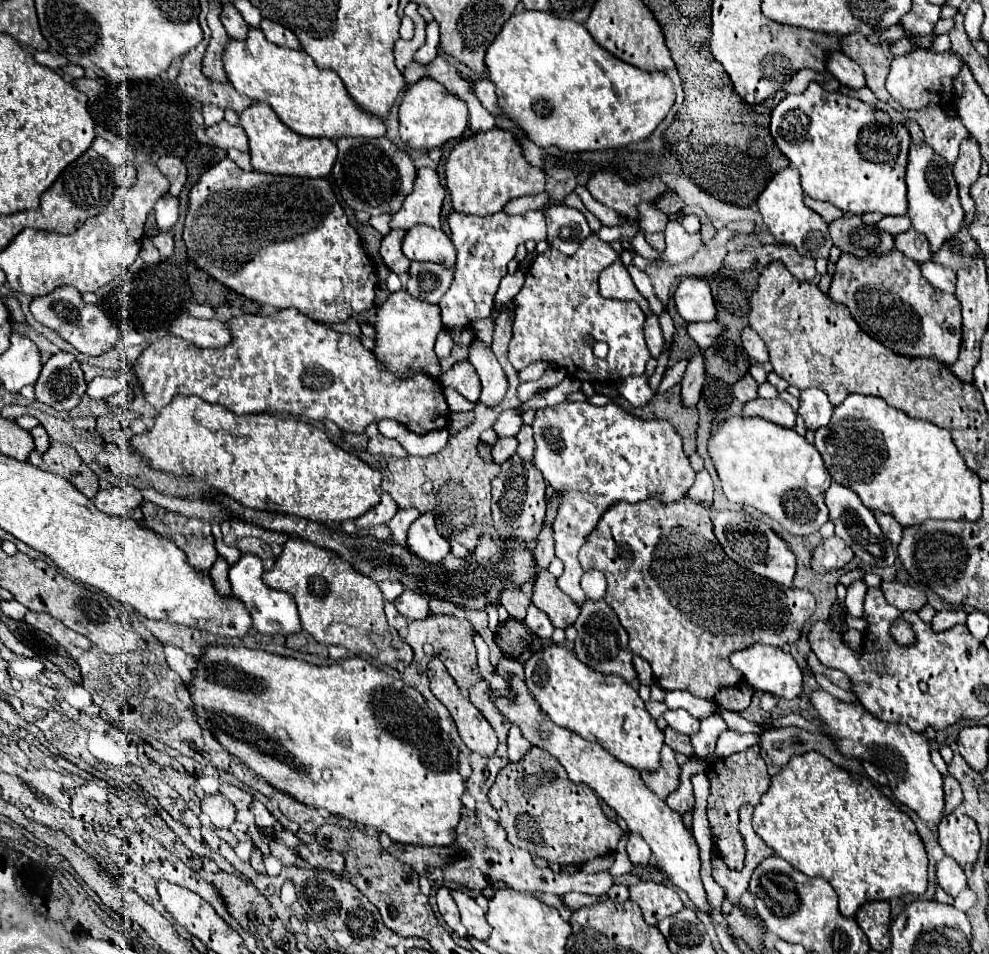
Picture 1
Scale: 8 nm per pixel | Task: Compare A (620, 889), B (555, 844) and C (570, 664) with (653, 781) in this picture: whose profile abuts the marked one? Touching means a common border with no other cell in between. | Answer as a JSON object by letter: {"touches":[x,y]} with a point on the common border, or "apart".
{"A":"apart","B":"apart","C":{"touches":[660,762]}}

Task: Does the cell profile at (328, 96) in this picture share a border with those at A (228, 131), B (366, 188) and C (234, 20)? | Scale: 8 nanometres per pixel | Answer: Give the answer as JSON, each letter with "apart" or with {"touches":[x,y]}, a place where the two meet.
{"A":"apart","B":{"touches":[361,136]},"C":{"touches":[241,39]}}

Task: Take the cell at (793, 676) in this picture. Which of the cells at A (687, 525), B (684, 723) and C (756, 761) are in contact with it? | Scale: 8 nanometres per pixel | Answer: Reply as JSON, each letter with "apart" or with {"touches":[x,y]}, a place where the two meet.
{"A":{"touches":[748,647]},"B":"apart","C":"apart"}

